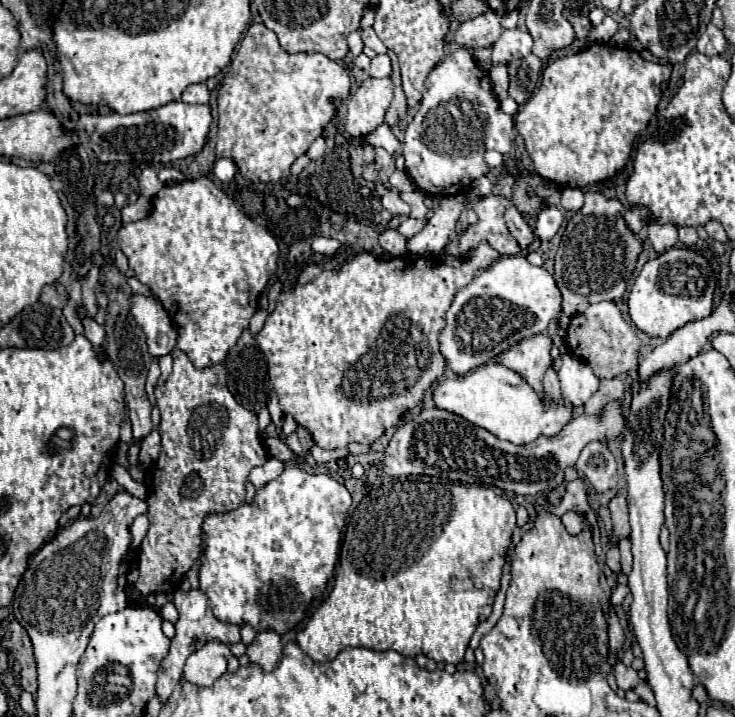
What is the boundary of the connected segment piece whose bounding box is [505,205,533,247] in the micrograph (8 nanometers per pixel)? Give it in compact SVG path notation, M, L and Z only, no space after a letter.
M509 205L509 207L505 209L505 223L507 223L507 227L509 227L509 233L517 239L517 243L519 243L521 247L527 247L527 245L533 241L533 233L531 233L529 225L523 221L523 217L521 217L521 213L517 211L515 205Z

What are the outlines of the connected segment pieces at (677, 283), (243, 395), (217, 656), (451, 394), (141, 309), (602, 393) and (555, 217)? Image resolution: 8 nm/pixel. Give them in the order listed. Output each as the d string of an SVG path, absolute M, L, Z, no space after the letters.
M669 249L643 265L629 293L629 315L643 333L667 339L675 329L713 311L713 291L715 277L707 259L691 249Z
M251 329L243 331L225 359L229 391L245 409L253 413L259 413L263 407L267 407L273 389L267 375L267 361L263 360L264 355Z
M209 641L185 663L183 677L195 685L213 685L227 671L227 657L231 655L229 647L221 641Z
M485 363L463 377L439 381L433 389L433 403L515 445L527 445L541 435L553 437L573 419L573 407L569 407L569 403L549 403L549 399L541 399L521 375L501 363Z
M133 293L129 305L135 323L141 327L141 331L145 331L149 355L157 359L171 355L177 343L177 329L169 313L155 301L153 295Z
M617 377L613 379L601 379L601 387L599 391L589 399L589 403L585 403L585 413L601 413L603 405L613 401L613 399L621 399L625 395L625 383Z
M547 205L537 217L535 233L539 235L541 241L549 241L559 231L561 223L563 223L563 213L555 205Z

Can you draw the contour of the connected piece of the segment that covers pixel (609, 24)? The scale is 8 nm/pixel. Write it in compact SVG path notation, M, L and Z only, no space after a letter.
M607 15L605 21L603 21L599 27L593 27L593 29L591 29L591 37L593 37L593 41L597 41L597 43L607 43L607 41L617 33L617 29L619 29L617 21L615 21L611 15Z

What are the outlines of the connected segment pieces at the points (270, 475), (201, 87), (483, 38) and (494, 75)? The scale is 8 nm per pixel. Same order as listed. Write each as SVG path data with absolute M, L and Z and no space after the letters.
M271 457L265 465L255 467L255 469L249 473L249 481L255 485L255 489L261 489L261 487L265 487L265 483L277 479L283 469L285 469L285 465L283 465L281 461L277 461L277 459Z
M197 83L197 85L189 85L183 91L183 101L185 103L207 103L209 101L209 89L205 83Z
M485 11L469 21L463 21L455 29L455 41L461 47L475 49L475 47L491 47L501 35L501 19L493 11Z
M491 65L489 69L489 79L493 83L493 91L499 101L507 99L507 87L509 87L509 75L505 65Z

